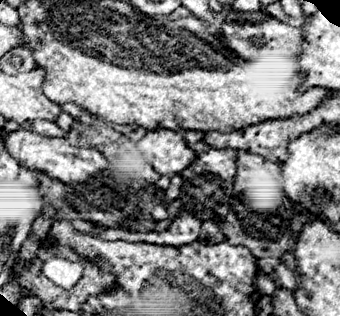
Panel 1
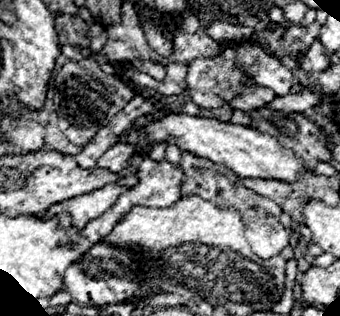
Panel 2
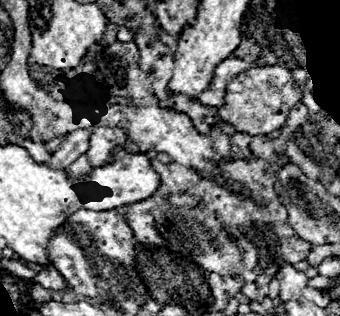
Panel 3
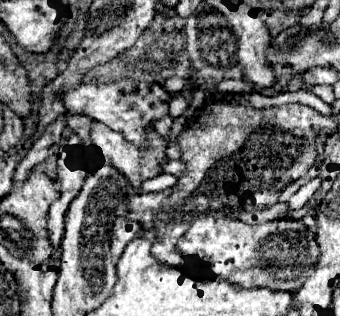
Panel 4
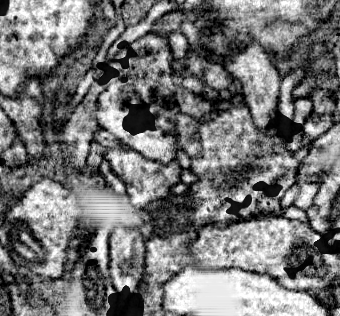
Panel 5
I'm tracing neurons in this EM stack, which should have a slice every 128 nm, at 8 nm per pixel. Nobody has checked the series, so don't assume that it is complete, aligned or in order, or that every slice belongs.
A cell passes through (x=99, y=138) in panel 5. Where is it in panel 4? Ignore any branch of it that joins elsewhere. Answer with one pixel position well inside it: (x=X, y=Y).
(x=80, y=125)

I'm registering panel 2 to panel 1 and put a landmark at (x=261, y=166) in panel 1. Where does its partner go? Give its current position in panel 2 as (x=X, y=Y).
(x=79, y=146)

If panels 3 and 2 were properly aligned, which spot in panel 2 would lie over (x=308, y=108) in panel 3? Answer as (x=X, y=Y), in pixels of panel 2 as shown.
(x=278, y=60)

